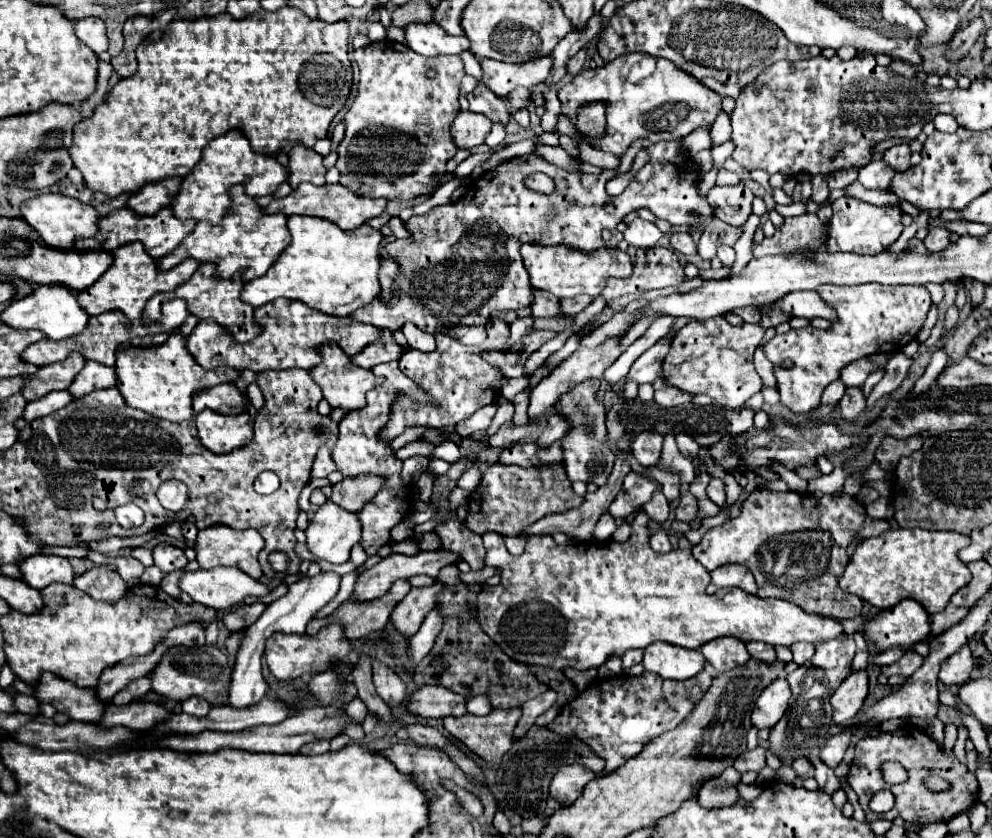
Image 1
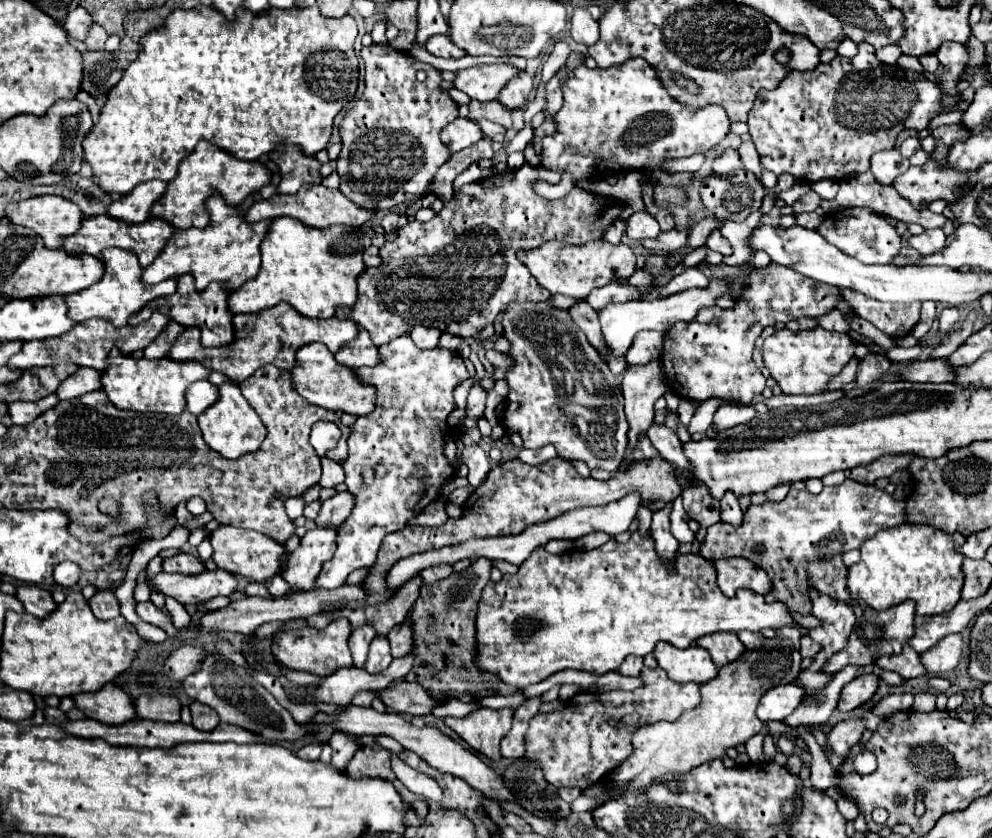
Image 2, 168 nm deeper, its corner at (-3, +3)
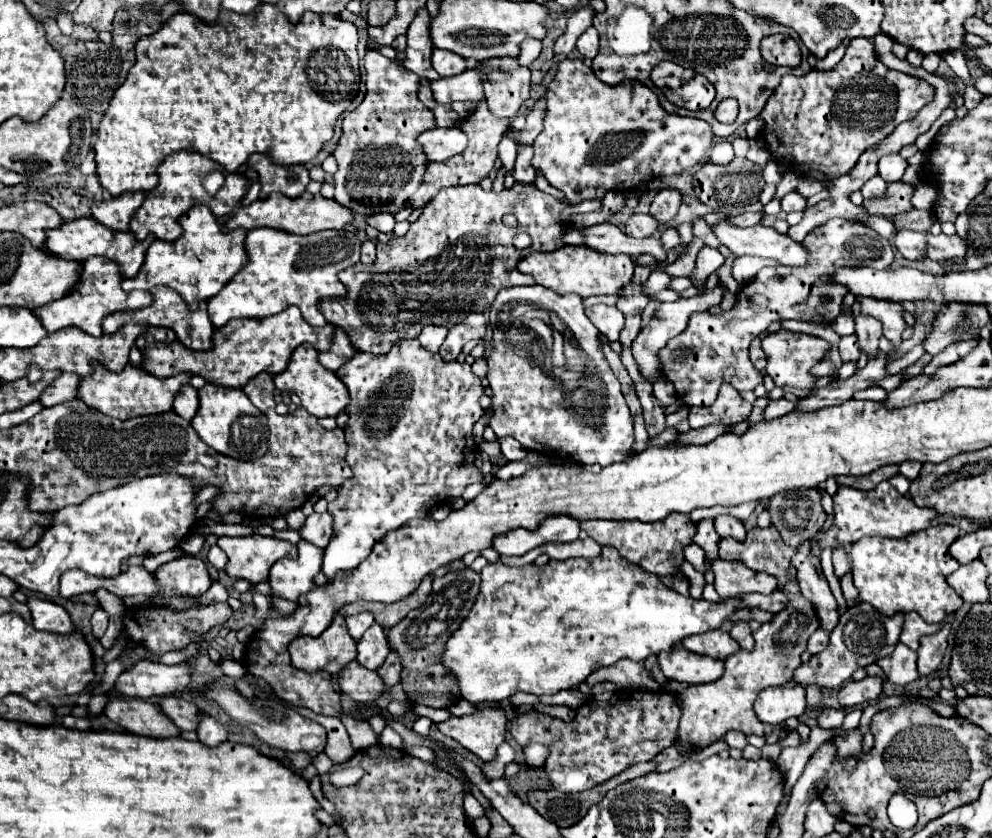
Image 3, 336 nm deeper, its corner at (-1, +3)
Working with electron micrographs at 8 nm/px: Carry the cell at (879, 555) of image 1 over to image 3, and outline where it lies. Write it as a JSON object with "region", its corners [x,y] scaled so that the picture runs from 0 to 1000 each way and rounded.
{"region":[[[947,626],[908,643],[870,641],[858,653],[860,693],[866,712],[892,734],[900,734],[904,729],[924,729],[934,743],[951,741],[953,734],[971,722],[969,712],[951,686],[967,679],[967,669],[957,662],[957,650],[967,638],[969,634],[963,626]]]}

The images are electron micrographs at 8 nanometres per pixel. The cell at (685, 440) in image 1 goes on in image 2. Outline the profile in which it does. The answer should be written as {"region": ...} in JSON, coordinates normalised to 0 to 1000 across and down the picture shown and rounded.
{"region":[[[725,474],[721,476],[713,476],[709,481],[705,481],[697,505],[695,505],[695,517],[703,517],[703,514],[713,514],[717,510],[717,502],[719,502],[719,495],[721,490],[729,483],[729,481],[739,481],[739,483],[745,483],[743,479],[729,479]]]}

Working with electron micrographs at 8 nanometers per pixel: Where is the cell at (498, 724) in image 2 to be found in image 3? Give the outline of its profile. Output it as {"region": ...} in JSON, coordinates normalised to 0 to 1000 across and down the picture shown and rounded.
{"region":[[[507,844],[479,848],[475,853],[455,856],[441,865],[443,872],[451,879],[463,884],[469,894],[479,899],[487,908],[499,903],[499,894],[509,884],[511,875],[511,853]]]}

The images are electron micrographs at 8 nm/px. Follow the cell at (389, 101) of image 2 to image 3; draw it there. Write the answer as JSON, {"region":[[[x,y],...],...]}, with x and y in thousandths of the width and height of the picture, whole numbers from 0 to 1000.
{"region":[[[372,58],[368,63],[368,85],[370,85],[368,118],[360,130],[356,130],[346,142],[346,161],[336,183],[342,195],[342,202],[338,206],[338,240],[352,247],[356,254],[366,254],[366,257],[400,254],[402,249],[410,245],[412,235],[426,218],[426,206],[432,192],[420,163],[426,156],[432,156],[439,152],[439,137],[420,116],[422,92],[416,85],[408,82],[400,70],[386,68],[384,63]]]}

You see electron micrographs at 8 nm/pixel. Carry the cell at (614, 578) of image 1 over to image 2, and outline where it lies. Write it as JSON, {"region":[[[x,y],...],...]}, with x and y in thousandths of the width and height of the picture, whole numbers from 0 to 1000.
{"region":[[[640,634],[630,648],[616,643],[598,658],[555,662],[547,653],[539,655],[519,686],[507,686],[503,696],[491,696],[485,708],[479,741],[479,794],[501,805],[511,817],[529,822],[568,798],[584,798],[600,805],[622,801],[632,782],[650,784],[664,765],[693,774],[705,760],[721,753],[745,755],[753,751],[763,755],[771,748],[787,751],[793,746],[801,746],[801,741],[789,720],[771,720],[771,715],[757,708],[757,703],[745,703],[739,715],[733,715],[721,698],[721,679],[717,677],[717,669],[699,660],[682,660],[680,681],[676,681],[664,667],[658,643],[646,641],[644,634]]]}

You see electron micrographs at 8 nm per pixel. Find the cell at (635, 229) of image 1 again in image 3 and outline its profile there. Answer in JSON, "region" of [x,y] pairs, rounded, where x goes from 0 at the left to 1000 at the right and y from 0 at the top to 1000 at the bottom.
{"region":[[[638,254],[630,266],[630,278],[640,285],[656,283],[664,273],[664,266],[652,254]]]}

